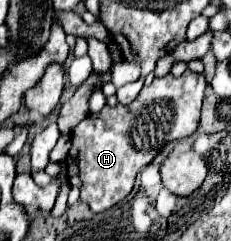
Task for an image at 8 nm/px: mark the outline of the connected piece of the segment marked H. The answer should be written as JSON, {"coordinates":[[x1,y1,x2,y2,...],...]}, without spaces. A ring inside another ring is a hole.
{"coordinates":[[189,69,181,77,173,77,171,73,167,73,165,77,155,77,149,87,143,87,131,105,117,105,117,107,105,105,101,113,89,113,87,119,83,119,71,131,71,151,67,157,69,181,71,185,81,187,81,199,89,203,91,211,101,213,125,199,131,193,135,177,141,167,151,163,153,157,169,141,185,139,197,131,205,87,207,87,205,73,193,73]]}

